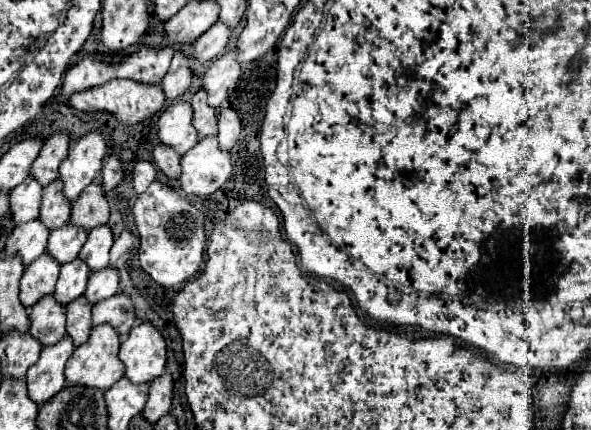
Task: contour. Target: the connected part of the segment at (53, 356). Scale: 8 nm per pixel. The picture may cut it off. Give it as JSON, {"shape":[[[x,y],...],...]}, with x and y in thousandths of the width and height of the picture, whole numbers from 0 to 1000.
{"shape":[[[113,781],[103,786],[103,795],[90,805],[76,805],[69,814],[66,842],[56,847],[42,870],[52,930],[59,930],[63,940],[73,940],[110,898],[107,865],[110,865],[110,847],[120,833],[124,814],[127,805]]]}

